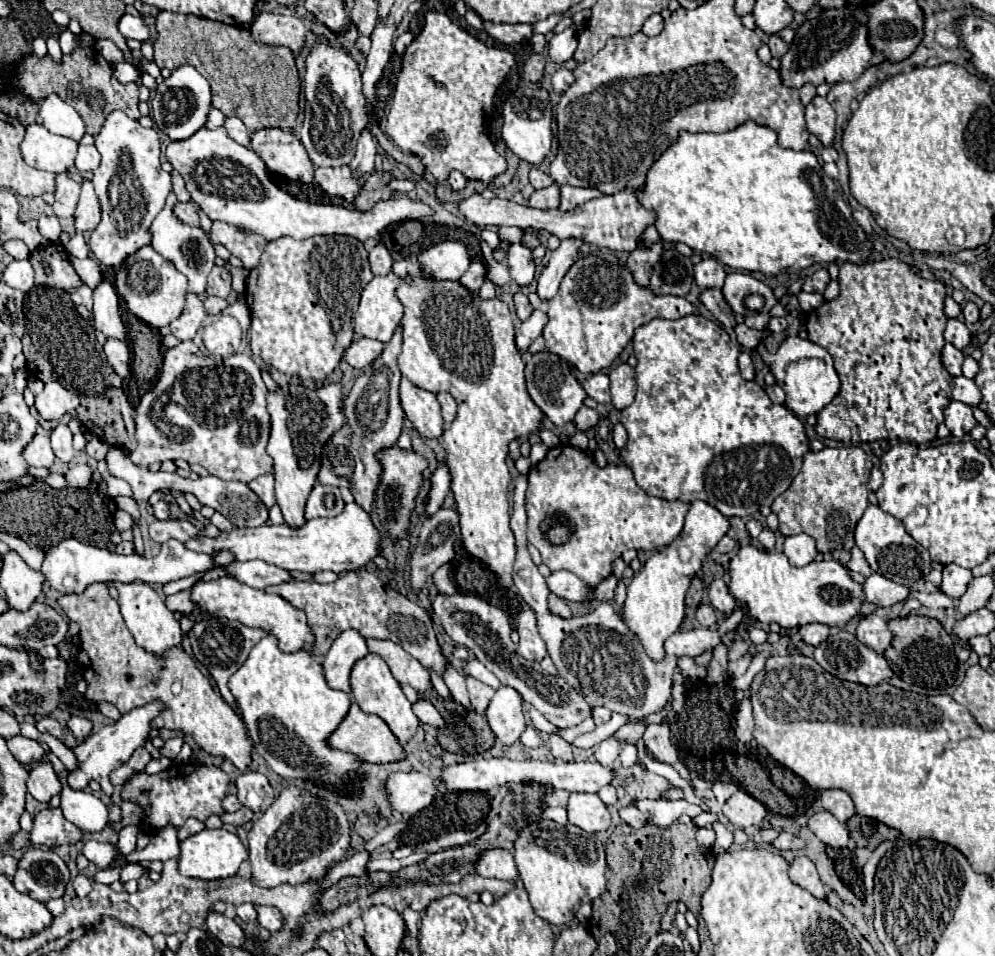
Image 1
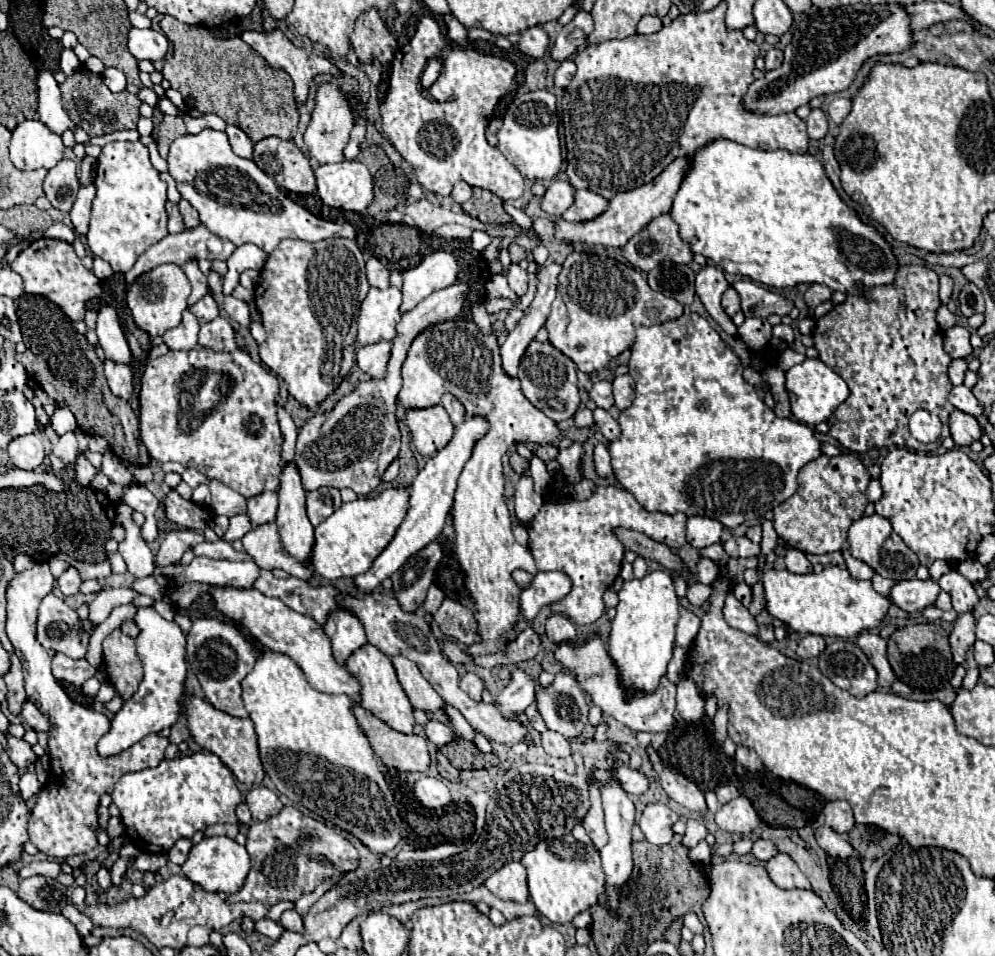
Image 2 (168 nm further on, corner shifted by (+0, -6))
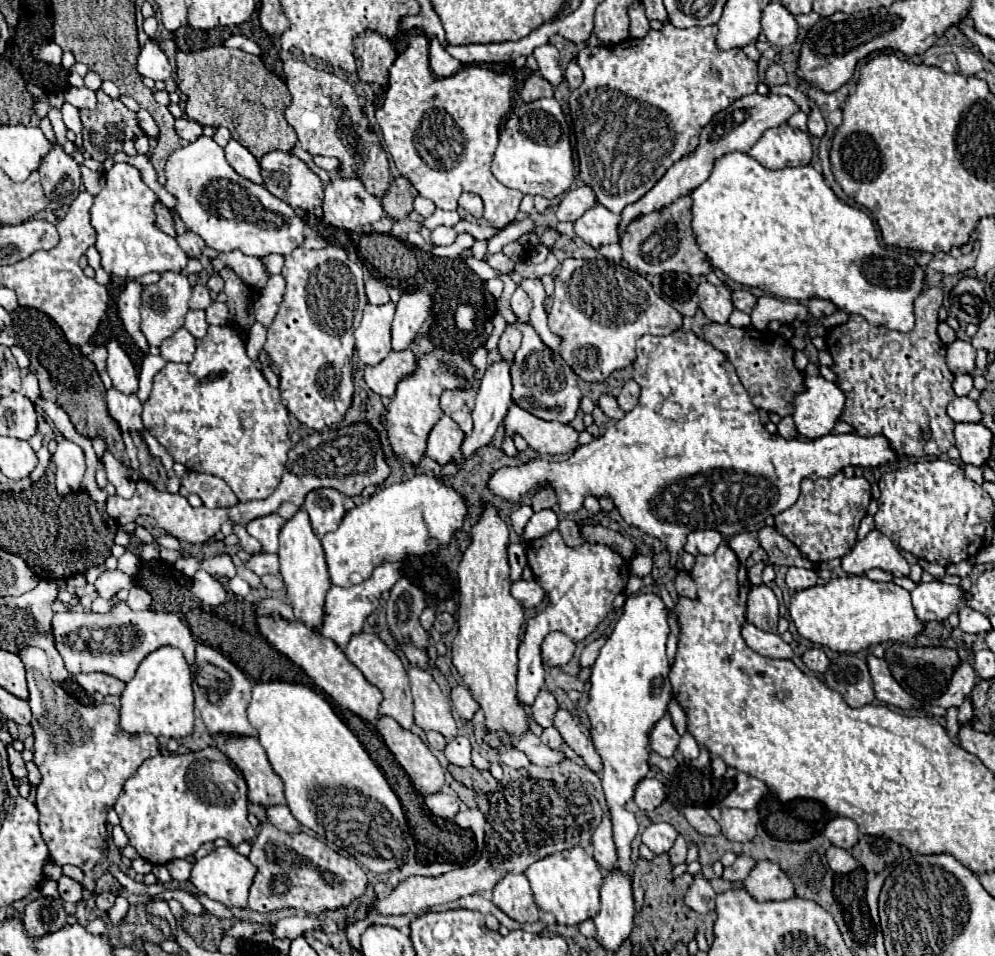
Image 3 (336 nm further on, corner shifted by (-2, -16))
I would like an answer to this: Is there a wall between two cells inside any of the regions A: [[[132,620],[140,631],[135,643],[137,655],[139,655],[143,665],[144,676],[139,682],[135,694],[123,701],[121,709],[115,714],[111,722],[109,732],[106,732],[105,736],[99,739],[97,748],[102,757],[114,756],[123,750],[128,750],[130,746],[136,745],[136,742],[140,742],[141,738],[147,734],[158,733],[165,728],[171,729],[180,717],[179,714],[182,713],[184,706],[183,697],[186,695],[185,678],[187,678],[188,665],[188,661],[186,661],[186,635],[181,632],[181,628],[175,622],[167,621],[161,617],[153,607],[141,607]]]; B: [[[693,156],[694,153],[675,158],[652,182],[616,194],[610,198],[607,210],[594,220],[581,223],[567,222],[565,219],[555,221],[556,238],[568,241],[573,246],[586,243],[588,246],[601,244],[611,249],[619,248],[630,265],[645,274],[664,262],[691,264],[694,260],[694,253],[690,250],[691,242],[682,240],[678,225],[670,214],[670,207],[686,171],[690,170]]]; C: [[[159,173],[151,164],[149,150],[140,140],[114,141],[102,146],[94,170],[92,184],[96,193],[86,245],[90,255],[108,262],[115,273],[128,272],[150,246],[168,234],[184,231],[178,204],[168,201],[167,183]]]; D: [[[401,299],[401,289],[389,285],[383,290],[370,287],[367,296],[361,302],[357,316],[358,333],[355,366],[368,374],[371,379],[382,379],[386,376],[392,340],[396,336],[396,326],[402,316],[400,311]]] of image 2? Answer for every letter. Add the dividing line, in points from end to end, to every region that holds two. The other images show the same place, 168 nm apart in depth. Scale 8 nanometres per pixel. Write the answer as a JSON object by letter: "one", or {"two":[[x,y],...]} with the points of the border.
{"A":"one","B":{"two":[[669,213],[657,215],[619,248]]},"C":{"two":[[168,201],[165,204],[165,211],[167,217],[166,227],[170,233]]},"D":{"two":[[391,341],[381,340],[357,347]]}}

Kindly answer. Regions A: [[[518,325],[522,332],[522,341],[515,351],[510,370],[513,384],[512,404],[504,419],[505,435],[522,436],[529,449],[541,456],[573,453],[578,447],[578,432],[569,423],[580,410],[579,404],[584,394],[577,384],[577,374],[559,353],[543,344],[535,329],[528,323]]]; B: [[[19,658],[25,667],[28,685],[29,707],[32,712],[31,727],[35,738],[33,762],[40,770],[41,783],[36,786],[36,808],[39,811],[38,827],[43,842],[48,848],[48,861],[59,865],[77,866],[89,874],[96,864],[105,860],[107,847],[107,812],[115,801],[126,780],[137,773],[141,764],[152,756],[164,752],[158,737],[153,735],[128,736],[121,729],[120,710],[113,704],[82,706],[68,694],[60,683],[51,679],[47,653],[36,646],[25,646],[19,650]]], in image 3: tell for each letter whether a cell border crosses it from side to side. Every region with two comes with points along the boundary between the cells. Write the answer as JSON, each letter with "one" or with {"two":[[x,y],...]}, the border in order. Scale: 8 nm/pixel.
{"A":{"two":[[512,402],[514,401],[526,411],[542,419],[568,424]]},"B":"one"}

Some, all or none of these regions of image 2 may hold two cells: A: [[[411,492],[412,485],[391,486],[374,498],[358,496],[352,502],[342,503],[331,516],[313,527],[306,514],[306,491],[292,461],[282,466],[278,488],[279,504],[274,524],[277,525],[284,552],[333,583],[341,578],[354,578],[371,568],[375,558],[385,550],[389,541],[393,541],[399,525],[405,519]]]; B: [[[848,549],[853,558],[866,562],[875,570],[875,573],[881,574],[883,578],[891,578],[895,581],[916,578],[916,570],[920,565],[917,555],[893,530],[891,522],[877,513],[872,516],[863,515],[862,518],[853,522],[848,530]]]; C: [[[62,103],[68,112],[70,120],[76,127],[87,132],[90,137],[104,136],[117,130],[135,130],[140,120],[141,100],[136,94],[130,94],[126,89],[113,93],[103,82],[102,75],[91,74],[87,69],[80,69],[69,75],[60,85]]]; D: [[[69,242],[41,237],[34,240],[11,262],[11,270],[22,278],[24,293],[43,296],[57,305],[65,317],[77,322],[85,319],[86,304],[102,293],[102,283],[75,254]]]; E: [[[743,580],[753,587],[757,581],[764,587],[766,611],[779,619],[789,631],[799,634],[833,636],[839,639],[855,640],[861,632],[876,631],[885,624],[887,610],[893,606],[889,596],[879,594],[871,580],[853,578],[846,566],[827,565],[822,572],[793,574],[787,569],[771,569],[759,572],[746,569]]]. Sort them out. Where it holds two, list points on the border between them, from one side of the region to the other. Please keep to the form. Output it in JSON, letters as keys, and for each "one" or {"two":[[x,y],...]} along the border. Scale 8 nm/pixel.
{"A":{"two":[[314,527],[312,550],[309,555],[310,566]]},"B":"one","C":"one","D":"one","E":"one"}

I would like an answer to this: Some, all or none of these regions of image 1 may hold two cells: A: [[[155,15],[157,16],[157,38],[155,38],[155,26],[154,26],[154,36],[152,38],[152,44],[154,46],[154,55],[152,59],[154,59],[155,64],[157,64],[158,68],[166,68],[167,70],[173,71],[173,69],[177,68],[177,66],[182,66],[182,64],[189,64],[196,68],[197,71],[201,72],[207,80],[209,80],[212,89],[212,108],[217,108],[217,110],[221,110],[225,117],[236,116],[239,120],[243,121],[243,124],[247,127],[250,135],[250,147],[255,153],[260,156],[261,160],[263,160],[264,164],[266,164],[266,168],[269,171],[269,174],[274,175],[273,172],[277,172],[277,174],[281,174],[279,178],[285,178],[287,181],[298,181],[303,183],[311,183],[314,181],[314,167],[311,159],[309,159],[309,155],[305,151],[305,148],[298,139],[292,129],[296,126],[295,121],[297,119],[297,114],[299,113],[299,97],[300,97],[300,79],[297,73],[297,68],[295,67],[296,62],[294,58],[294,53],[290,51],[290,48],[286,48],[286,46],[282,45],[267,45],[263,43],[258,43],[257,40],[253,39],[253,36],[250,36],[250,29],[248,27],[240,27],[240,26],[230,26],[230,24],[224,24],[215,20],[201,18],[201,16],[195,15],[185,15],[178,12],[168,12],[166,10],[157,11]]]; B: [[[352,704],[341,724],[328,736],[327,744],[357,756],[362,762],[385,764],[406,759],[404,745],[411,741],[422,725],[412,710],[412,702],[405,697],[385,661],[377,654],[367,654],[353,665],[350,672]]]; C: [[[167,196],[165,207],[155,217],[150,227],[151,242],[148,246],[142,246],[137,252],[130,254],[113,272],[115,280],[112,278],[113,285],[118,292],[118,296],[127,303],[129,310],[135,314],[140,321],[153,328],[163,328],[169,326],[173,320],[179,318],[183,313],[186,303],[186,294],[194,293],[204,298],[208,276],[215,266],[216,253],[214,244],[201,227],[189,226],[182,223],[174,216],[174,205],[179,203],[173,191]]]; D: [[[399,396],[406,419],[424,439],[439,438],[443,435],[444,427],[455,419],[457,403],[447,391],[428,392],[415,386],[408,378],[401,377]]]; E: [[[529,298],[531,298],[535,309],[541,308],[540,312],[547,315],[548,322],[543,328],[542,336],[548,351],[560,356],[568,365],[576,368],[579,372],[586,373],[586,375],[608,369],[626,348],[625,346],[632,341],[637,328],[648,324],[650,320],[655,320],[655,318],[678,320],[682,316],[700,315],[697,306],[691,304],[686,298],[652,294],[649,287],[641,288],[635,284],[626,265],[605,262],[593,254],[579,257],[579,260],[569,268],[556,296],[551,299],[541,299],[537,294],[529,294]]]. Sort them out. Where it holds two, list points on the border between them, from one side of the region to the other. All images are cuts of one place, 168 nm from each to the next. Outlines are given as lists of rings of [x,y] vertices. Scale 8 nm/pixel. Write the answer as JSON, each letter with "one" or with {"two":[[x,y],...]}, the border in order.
{"A":{"two":[[291,130],[282,127],[262,127],[251,134]]},"B":{"two":[[352,701],[366,713],[378,715],[396,739],[403,745]]},"C":{"two":[[149,245],[163,255],[186,278],[186,289],[188,292]]},"D":{"two":[[436,393],[435,396],[439,404],[440,414],[445,425]]},"E":"one"}

